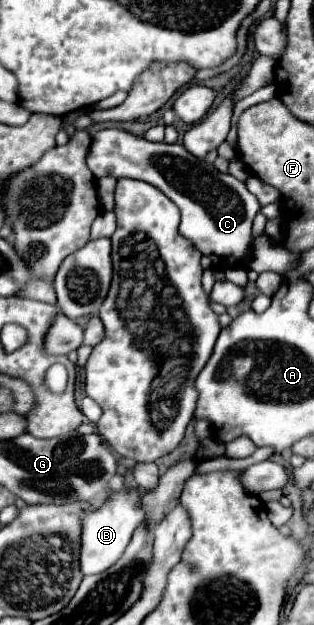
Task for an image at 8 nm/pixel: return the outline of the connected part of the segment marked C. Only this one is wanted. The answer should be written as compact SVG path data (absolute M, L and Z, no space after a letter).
M106 128L94 134L86 164L96 178L108 174L114 178L126 176L144 180L162 190L180 208L180 234L192 240L206 256L230 258L230 262L214 262L214 266L226 268L232 262L240 262L246 256L246 250L252 246L252 220L260 210L260 204L248 192L244 182L230 174L218 172L212 164L192 154L188 164L188 154L190 152L182 144L156 144L124 130Z

